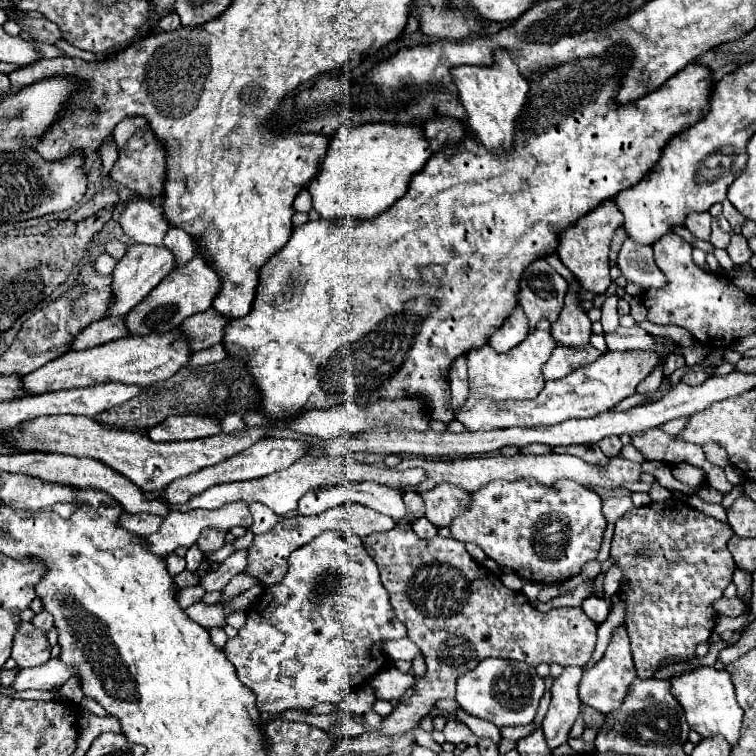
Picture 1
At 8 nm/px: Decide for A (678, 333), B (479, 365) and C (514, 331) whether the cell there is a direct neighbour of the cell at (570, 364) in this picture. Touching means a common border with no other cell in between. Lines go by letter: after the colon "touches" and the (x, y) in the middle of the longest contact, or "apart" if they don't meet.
A: apart
B: touches (544, 363)
C: apart

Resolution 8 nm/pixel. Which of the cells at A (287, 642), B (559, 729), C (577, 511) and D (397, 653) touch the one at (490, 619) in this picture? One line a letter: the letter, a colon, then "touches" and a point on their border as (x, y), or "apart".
A: touches (384, 587)
B: touches (573, 665)
C: touches (458, 540)
D: touches (415, 644)

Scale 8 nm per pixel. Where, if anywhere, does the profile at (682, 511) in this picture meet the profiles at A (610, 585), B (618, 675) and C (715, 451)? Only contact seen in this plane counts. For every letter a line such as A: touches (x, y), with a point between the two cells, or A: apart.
A: touches (620, 568)
B: touches (631, 652)
C: apart

